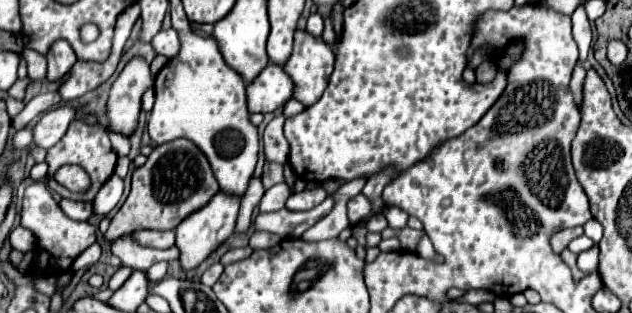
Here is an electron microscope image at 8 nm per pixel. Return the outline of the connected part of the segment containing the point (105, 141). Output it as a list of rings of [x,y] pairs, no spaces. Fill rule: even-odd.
[[[74,121],[70,123],[68,133],[62,137],[60,143],[56,143],[54,147],[50,147],[50,151],[46,153],[46,163],[48,163],[48,187],[60,195],[60,197],[70,197],[70,199],[78,199],[78,201],[92,201],[98,193],[98,189],[104,185],[104,181],[114,173],[114,165],[116,165],[116,153],[110,145],[110,139],[106,135],[106,129],[102,125],[94,125],[88,127],[82,121]],[[66,163],[76,163],[80,165],[88,175],[90,175],[90,187],[84,193],[70,193],[70,189],[62,187],[60,183],[54,181],[54,171],[58,171],[62,165]]]

